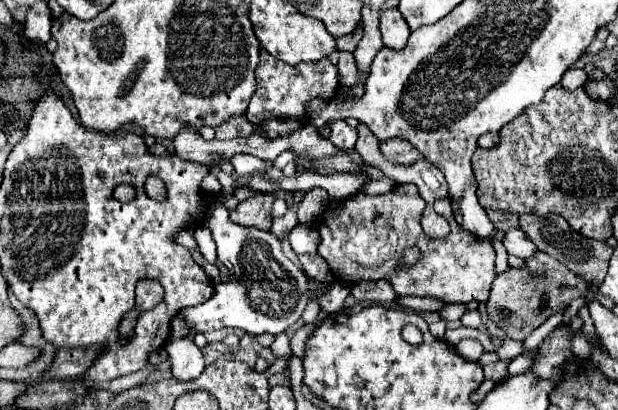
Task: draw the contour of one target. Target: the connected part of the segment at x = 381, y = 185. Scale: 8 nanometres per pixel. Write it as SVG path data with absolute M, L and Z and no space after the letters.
M384 177L384 179L372 179L368 185L364 185L362 189L358 189L356 193L358 195L378 195L378 193L390 191L394 185L396 183L392 179L388 179L388 177Z

